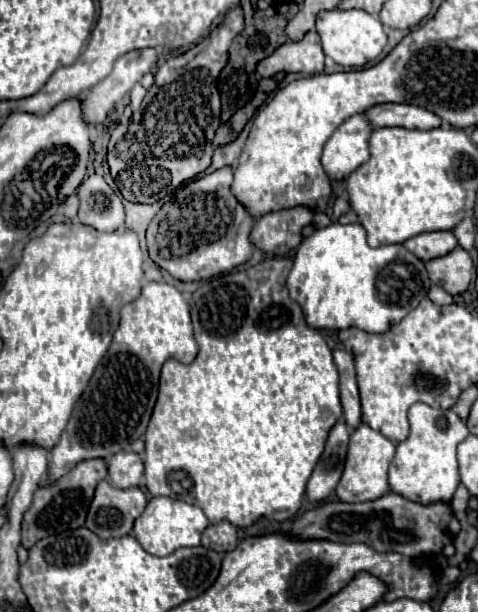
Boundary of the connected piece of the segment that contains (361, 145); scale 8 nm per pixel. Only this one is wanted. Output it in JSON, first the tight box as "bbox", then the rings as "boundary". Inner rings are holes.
{"bbox":[321,113,371,181],"boundary":[[[363,113],[349,117],[339,129],[329,137],[323,149],[321,165],[331,181],[349,177],[359,165],[369,159],[369,135],[371,125]]]}

